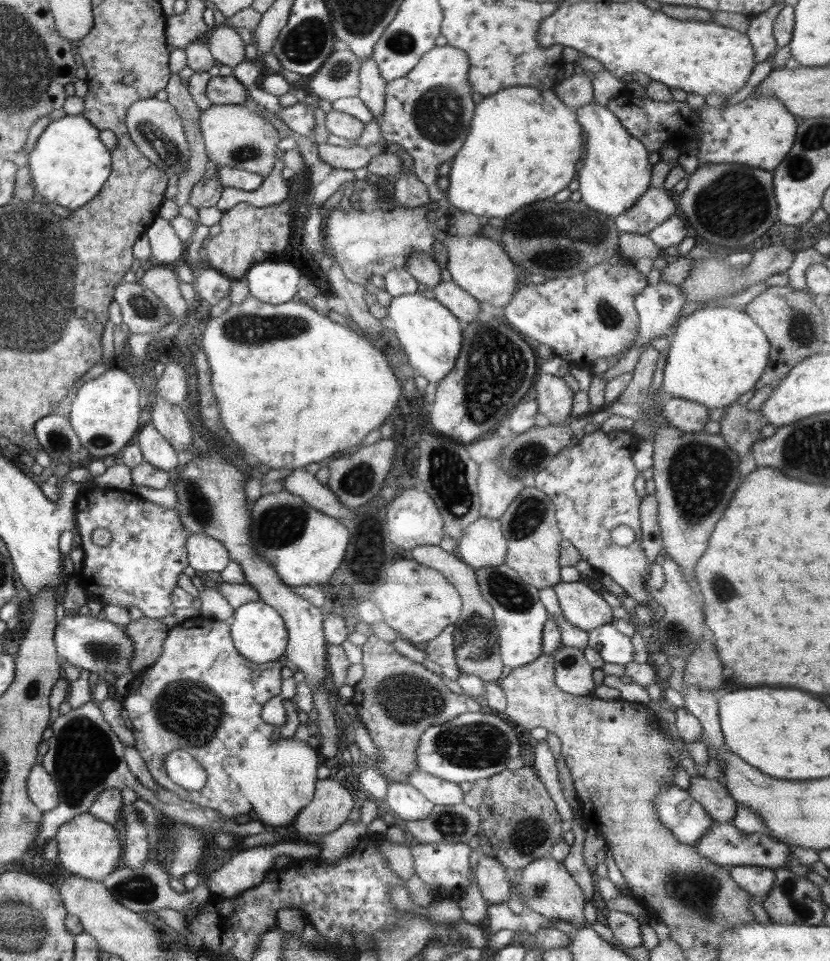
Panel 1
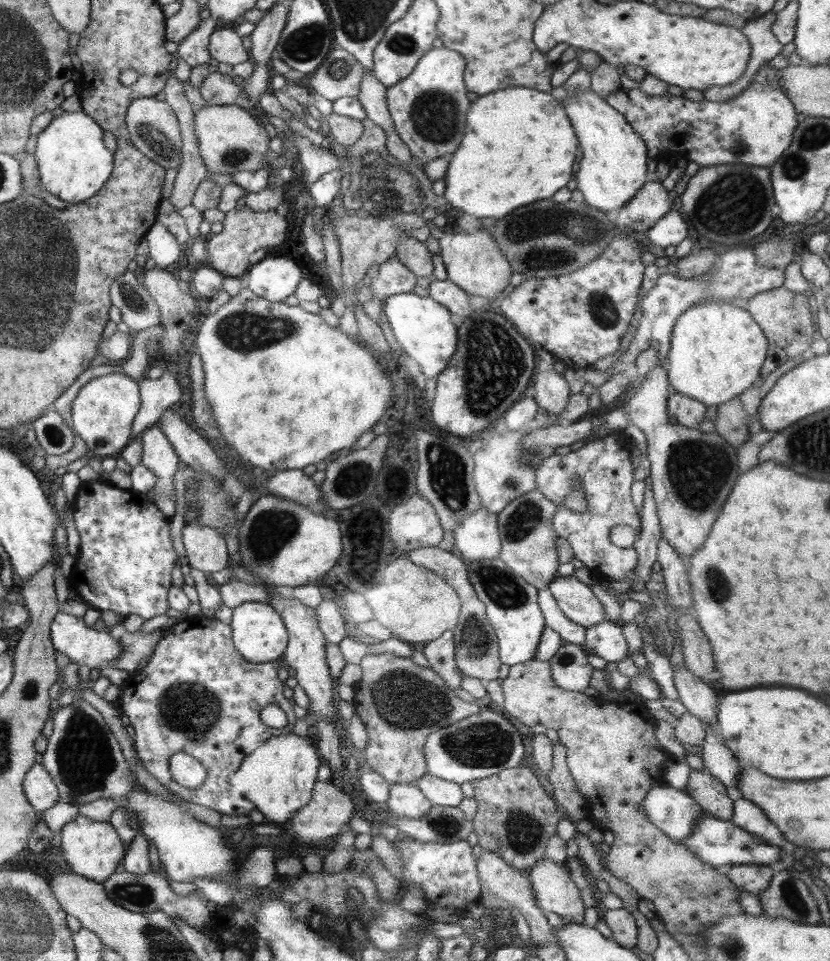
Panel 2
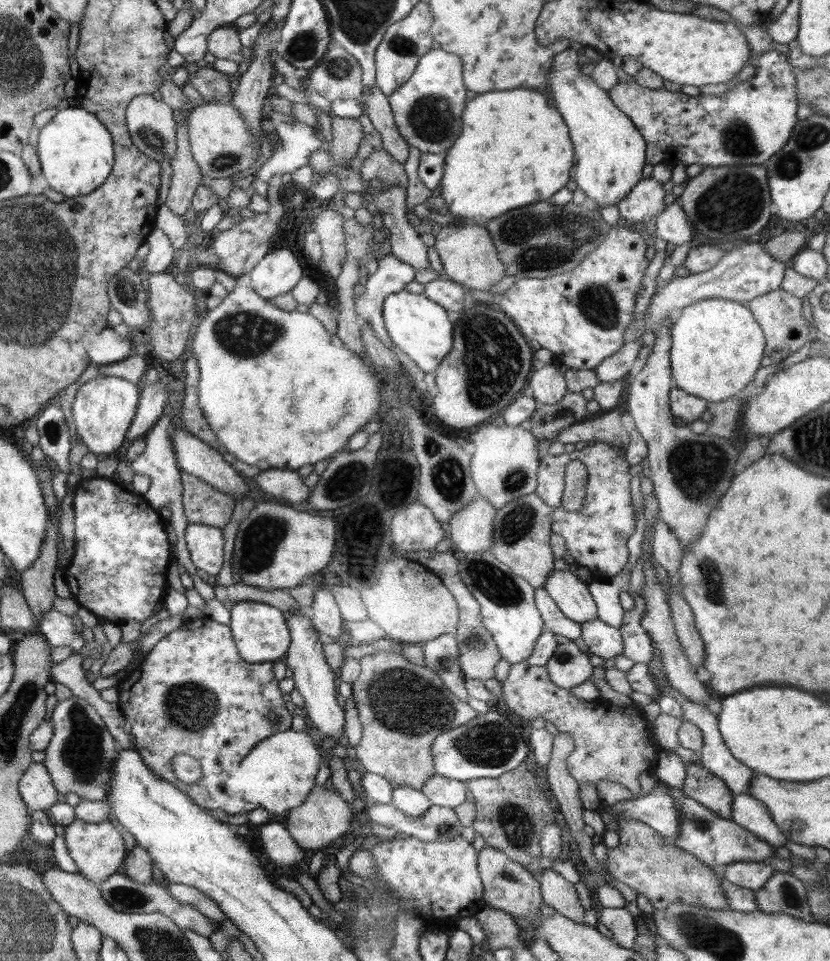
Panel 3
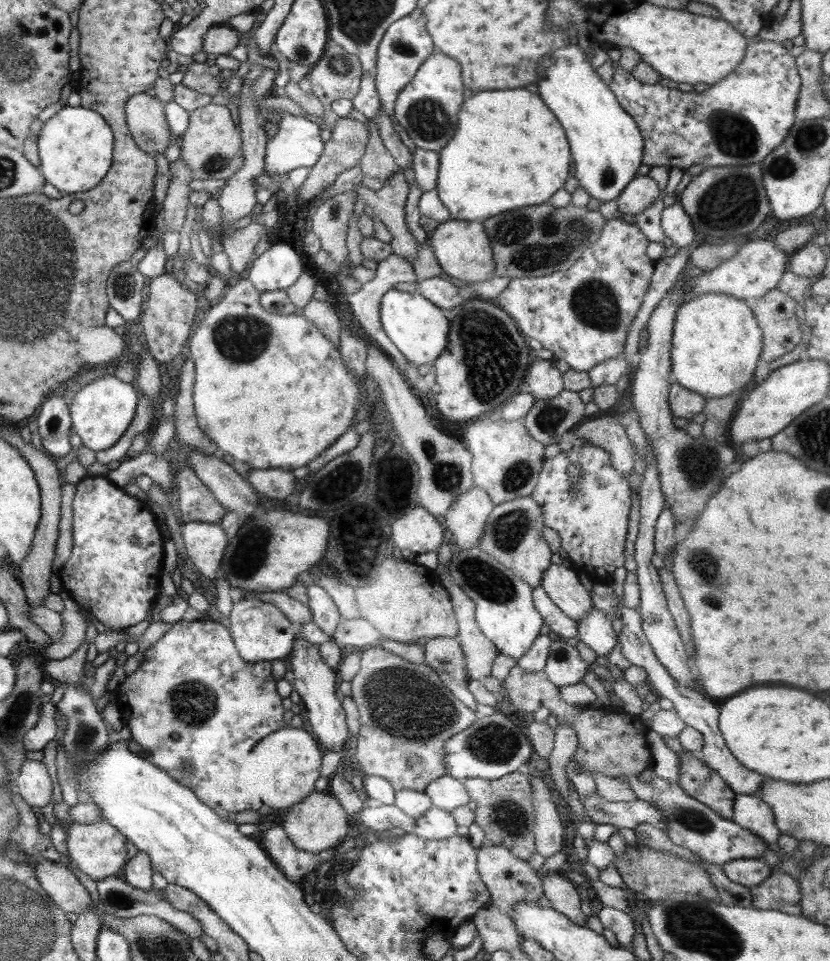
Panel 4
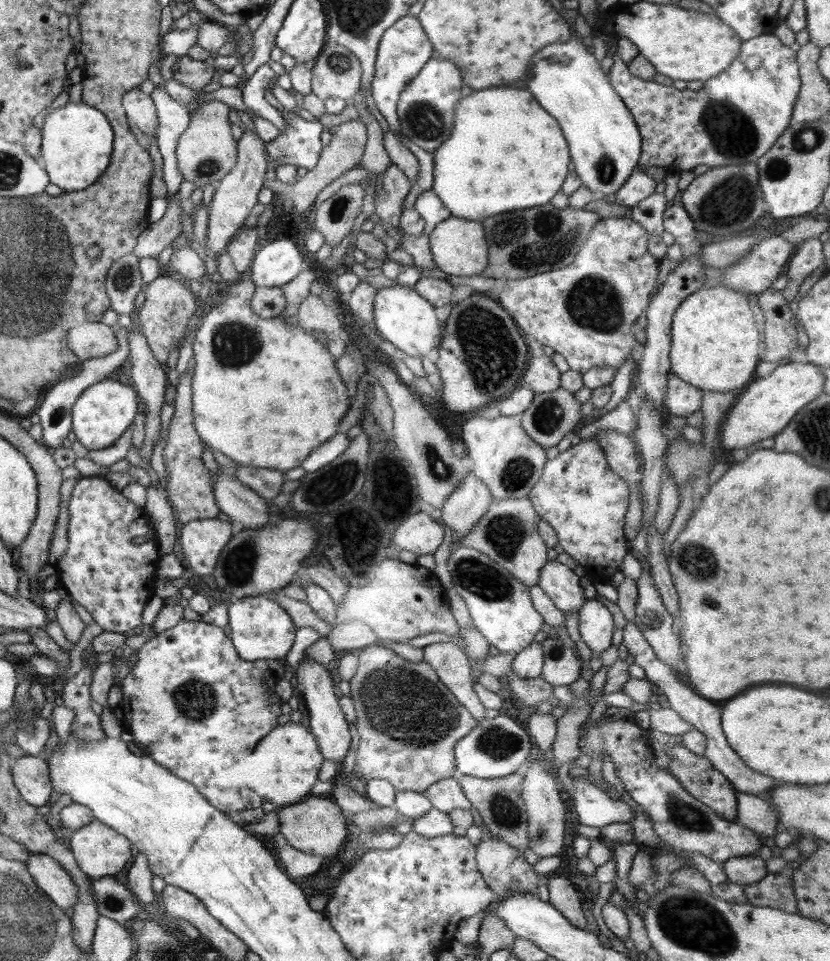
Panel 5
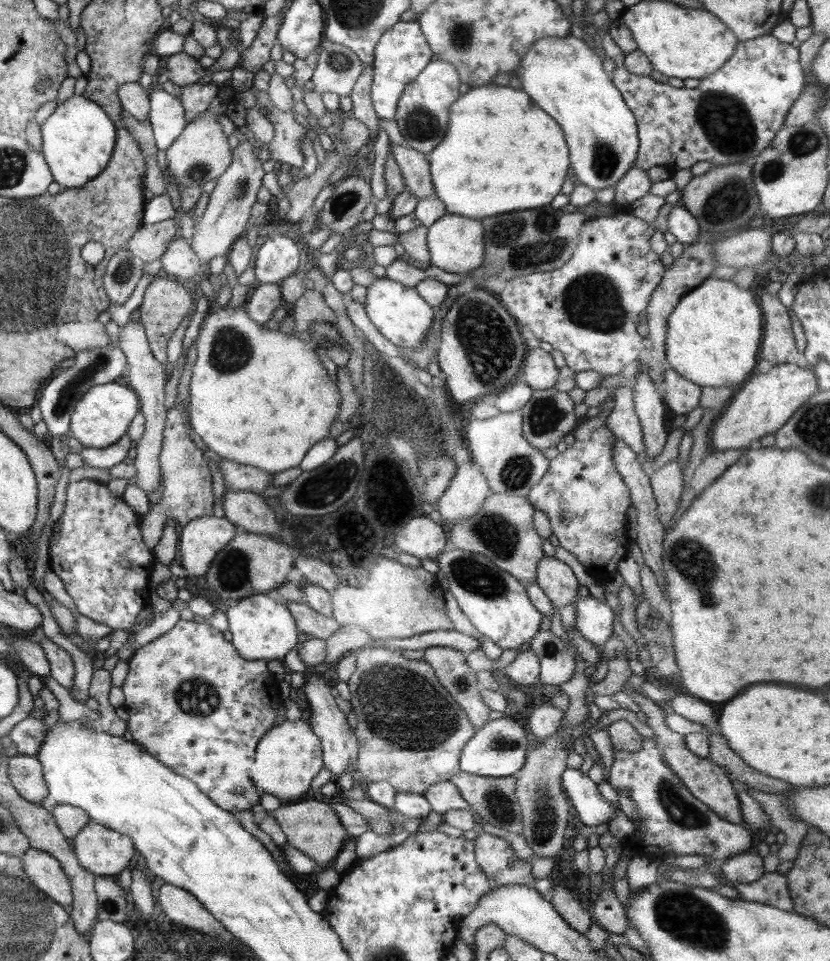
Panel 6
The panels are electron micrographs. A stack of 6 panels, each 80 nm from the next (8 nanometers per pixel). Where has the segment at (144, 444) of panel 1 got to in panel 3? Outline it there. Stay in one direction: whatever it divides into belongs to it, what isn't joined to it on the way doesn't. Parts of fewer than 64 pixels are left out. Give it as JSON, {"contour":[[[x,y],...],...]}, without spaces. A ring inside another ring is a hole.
{"contour":[[[162,414],[162,416],[156,421],[156,424],[152,428],[148,429],[148,432],[144,434],[145,449],[142,454],[134,461],[128,462],[132,467],[134,474],[145,474],[151,478],[151,485],[149,491],[144,495],[147,503],[157,511],[162,507],[169,508],[171,510],[171,518],[167,524],[171,524],[177,535],[177,562],[185,568],[185,571],[190,575],[190,579],[194,582],[193,590],[204,599],[205,602],[214,598],[214,590],[210,584],[206,584],[198,574],[196,574],[196,566],[192,562],[190,551],[188,551],[188,545],[186,545],[185,530],[189,525],[187,518],[185,517],[185,510],[182,504],[182,481],[180,480],[180,471],[178,470],[177,460],[175,457],[175,450],[171,445],[171,440],[168,437],[168,430],[170,430],[170,415]]]}

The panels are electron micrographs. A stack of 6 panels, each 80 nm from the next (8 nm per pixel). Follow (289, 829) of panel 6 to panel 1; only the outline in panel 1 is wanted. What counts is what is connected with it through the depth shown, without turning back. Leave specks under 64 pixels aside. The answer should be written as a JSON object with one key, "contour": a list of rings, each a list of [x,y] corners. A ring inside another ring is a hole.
{"contour":[[[330,777],[318,779],[313,799],[292,823],[300,835],[330,834],[350,820],[353,806],[352,793],[340,781]]]}

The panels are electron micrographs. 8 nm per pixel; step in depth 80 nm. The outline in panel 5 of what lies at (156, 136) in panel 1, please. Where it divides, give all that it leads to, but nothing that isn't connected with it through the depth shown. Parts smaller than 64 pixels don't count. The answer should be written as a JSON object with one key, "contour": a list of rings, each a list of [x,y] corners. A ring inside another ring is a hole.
{"contour":[[[139,89],[130,90],[122,97],[122,106],[128,118],[130,128],[137,136],[145,139],[144,135],[156,139],[156,127],[158,127],[158,115],[156,106],[148,94]]]}

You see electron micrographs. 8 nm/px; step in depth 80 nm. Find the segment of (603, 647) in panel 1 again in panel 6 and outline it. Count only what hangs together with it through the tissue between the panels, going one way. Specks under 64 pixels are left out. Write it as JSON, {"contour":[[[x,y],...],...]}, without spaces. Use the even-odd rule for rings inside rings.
{"contour":[[[587,595],[584,597],[578,596],[575,601],[576,606],[576,625],[582,636],[589,640],[590,643],[595,644],[598,649],[602,652],[604,643],[611,637],[613,632],[613,622],[614,622],[614,612],[611,610],[610,606],[606,603],[596,599],[592,595]]]}

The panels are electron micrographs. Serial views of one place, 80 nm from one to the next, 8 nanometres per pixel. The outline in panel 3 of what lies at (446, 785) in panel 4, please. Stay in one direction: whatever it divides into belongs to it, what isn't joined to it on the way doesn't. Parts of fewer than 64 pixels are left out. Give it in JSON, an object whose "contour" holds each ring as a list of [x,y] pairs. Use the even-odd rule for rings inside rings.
{"contour":[[[434,775],[422,785],[421,791],[433,805],[454,809],[466,801],[466,789],[463,782]]]}

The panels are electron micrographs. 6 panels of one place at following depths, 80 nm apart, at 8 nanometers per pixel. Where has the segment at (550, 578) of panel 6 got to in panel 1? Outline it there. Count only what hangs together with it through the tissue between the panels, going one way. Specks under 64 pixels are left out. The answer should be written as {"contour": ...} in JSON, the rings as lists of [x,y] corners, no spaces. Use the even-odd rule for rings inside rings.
{"contour":[[[560,582],[553,587],[564,619],[584,632],[612,622],[611,607],[601,592],[583,582]]]}

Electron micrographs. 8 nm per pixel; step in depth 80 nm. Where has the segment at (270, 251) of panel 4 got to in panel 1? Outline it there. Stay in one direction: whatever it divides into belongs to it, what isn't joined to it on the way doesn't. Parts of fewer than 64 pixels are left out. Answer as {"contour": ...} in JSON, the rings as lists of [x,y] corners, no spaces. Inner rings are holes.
{"contour":[[[254,262],[243,281],[247,283],[249,294],[268,304],[284,304],[292,301],[299,289],[300,272],[290,262]]]}

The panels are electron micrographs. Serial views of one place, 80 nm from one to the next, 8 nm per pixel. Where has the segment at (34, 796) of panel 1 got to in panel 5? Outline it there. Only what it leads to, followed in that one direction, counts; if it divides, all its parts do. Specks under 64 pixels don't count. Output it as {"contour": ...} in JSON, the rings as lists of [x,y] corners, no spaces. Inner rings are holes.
{"contour":[[[26,755],[12,762],[13,781],[22,798],[35,807],[47,804],[53,786],[45,759]]]}

